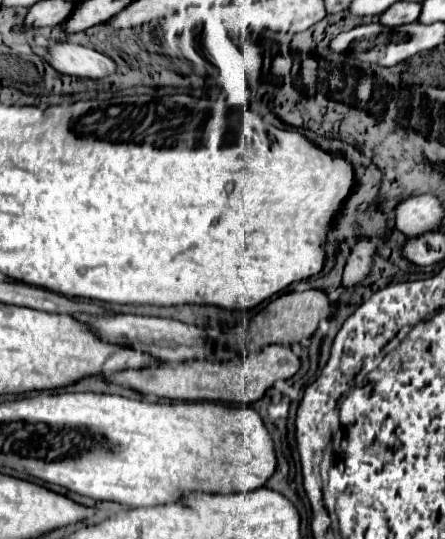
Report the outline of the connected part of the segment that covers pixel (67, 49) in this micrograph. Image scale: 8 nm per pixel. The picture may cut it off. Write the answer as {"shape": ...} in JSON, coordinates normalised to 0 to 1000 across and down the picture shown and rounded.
{"shape":[[[108,80],[108,117],[117,128],[162,143],[220,147],[238,135],[256,135],[256,113],[247,106],[184,83],[162,80]]]}

